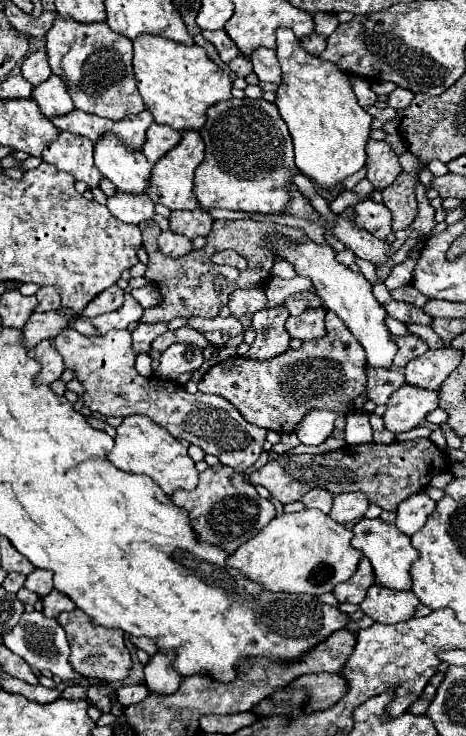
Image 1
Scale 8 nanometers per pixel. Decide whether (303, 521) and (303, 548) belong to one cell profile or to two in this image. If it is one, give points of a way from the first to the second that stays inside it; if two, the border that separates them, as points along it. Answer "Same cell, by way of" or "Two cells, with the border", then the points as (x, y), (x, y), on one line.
Same cell, by way of (292, 523)

